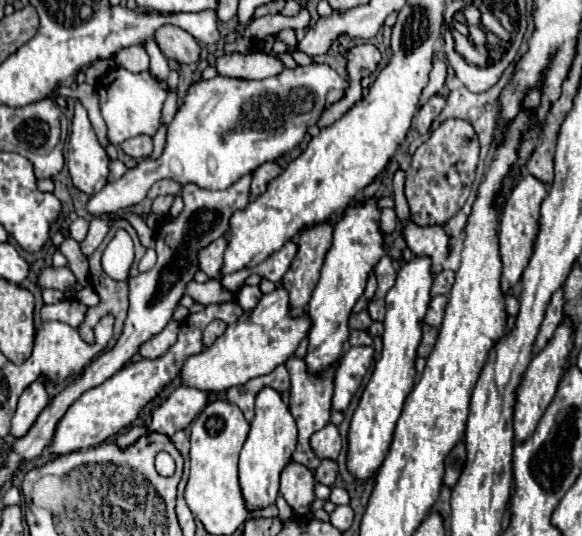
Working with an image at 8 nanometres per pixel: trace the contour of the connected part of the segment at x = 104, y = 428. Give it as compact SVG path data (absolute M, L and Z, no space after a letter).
M235 300L209 304L201 312L189 314L185 318L185 322L181 324L177 342L163 356L159 356L155 360L143 358L143 360L131 362L125 368L121 368L115 376L105 380L103 384L83 392L83 396L79 400L75 400L75 404L71 404L71 408L67 408L67 412L59 420L55 434L53 434L53 440L47 446L47 452L53 456L61 456L61 454L69 454L75 450L87 450L87 448L93 448L93 446L105 442L109 436L117 434L121 428L129 426L137 418L141 408L149 400L153 400L171 380L175 380L179 376L183 362L189 356L199 354L203 350L201 334L203 334L205 326L215 318L219 318L223 322L235 322L241 314L243 314L243 308Z

